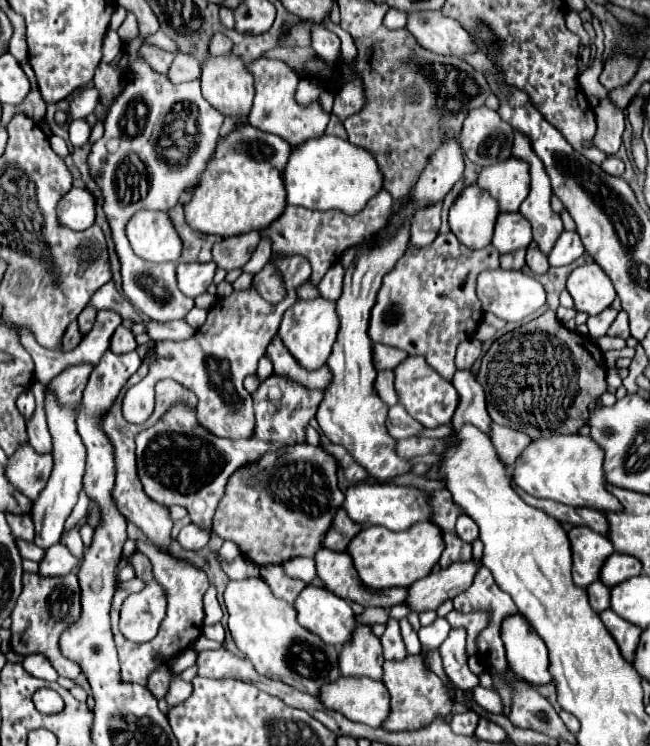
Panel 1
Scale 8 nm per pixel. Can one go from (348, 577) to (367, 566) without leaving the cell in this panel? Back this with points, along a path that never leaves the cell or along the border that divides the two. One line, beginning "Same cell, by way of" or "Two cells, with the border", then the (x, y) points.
Two cells, with the border (347, 550), (355, 564), (355, 569), (359, 572), (361, 581), (367, 587), (371, 587), (371, 589), (407, 588)

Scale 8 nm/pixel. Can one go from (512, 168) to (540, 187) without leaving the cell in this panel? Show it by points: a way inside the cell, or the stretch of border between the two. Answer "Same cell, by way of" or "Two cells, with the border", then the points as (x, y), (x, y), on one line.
Two cells, with the border (512, 156), (519, 159), (524, 159), (525, 161), (527, 161), (527, 163), (529, 163), (530, 167), (530, 191), (525, 201), (521, 203), (519, 211)

